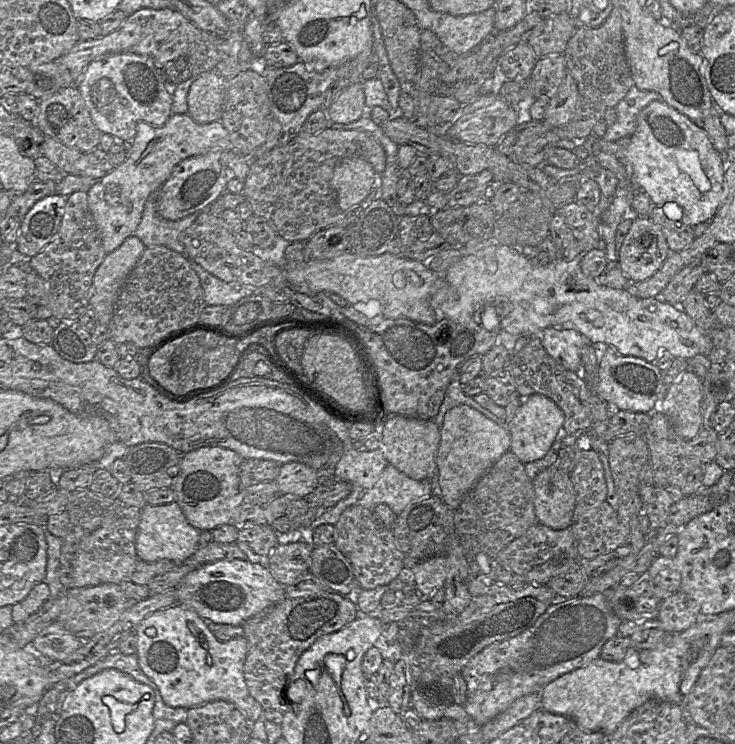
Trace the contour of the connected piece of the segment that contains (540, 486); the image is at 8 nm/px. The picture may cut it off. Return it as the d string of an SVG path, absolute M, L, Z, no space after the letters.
M551 465L533 480L533 489L538 522L554 530L569 528L576 508L576 492L569 473Z

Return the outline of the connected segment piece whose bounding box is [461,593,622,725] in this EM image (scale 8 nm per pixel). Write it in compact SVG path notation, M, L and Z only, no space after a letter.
M602 593L552 604L526 631L494 643L470 659L461 671L467 684L465 711L479 725L486 724L516 699L540 693L560 676L600 658L603 645L618 634L621 623Z

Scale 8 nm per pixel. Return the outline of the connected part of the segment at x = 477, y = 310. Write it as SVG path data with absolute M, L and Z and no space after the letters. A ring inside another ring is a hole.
M486 247L457 260L447 269L442 275L446 285L431 296L430 305L438 319L446 318L466 327L477 327L481 321L483 323L482 315L500 311L498 328L516 336L535 336L550 326L573 329L597 347L612 347L624 356L638 357L649 363L654 363L662 353L689 360L711 351L710 336L679 306L664 302L659 297L643 299L632 295L628 289L600 285L583 272L581 261L584 255L578 254L571 261L556 259L537 267L513 247Z

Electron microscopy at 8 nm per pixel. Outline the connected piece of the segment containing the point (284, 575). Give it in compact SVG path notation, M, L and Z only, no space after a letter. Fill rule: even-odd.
M310 539L279 544L266 559L266 567L275 580L287 587L310 571L314 546Z

